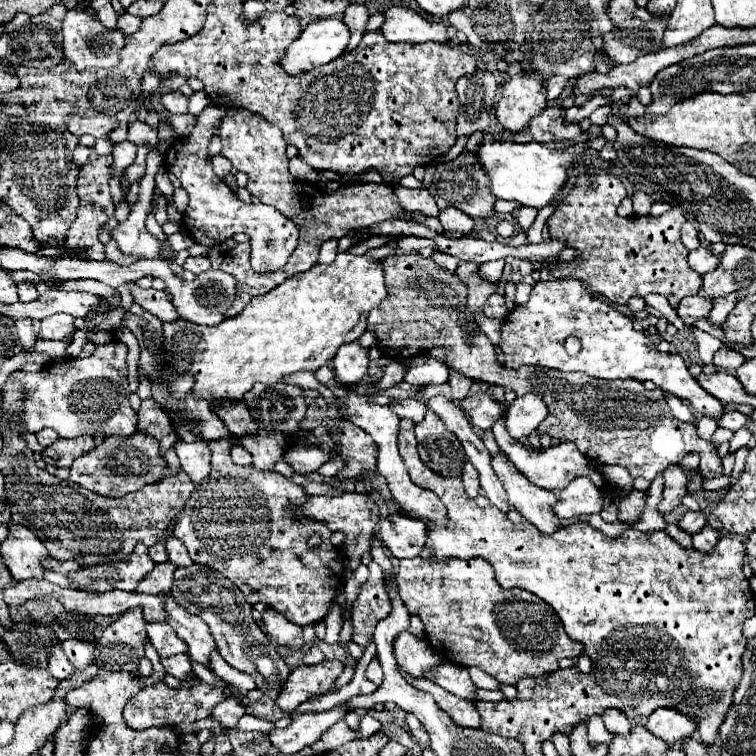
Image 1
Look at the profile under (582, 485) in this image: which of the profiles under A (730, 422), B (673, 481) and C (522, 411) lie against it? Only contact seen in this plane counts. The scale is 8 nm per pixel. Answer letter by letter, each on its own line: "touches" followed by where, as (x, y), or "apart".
A: apart
B: apart
C: apart

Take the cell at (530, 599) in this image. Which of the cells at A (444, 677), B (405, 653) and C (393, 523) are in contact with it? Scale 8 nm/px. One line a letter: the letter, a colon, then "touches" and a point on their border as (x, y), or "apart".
A: touches (454, 662)
B: touches (432, 648)
C: touches (409, 558)

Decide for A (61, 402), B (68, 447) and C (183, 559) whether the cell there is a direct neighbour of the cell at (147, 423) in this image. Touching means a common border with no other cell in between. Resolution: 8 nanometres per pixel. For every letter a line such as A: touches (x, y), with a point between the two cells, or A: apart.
A: touches (137, 421)
B: apart
C: apart

